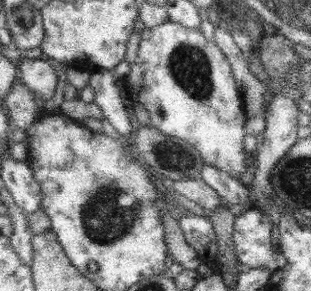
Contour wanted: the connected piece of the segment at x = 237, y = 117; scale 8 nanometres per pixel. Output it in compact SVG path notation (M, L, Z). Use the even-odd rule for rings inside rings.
M171 20L146 28L141 34L139 55L131 65L131 75L125 79L129 97L149 111L151 125L187 141L199 151L202 162L240 180L248 170L250 158L243 144L246 117L231 65L223 51L215 41L205 39L200 29L190 29Z

